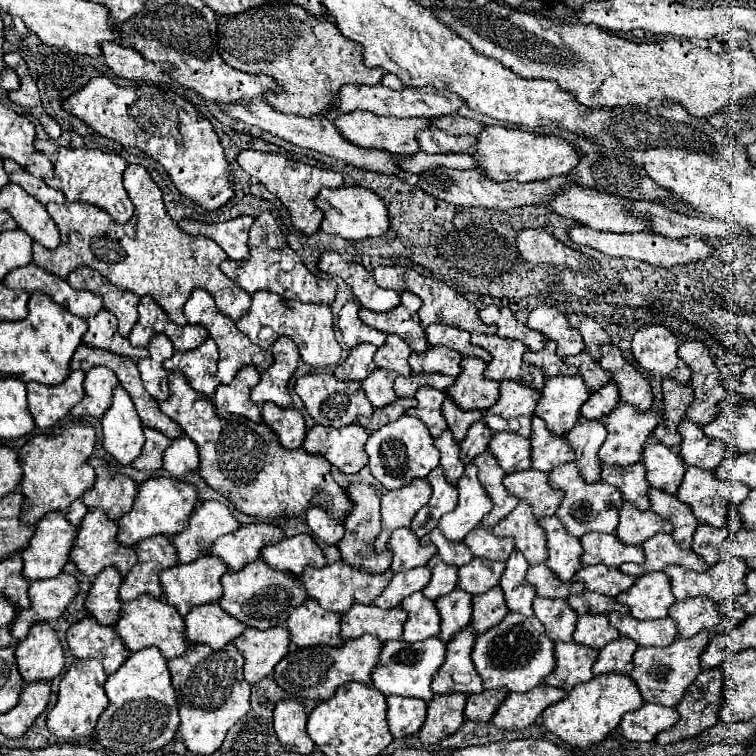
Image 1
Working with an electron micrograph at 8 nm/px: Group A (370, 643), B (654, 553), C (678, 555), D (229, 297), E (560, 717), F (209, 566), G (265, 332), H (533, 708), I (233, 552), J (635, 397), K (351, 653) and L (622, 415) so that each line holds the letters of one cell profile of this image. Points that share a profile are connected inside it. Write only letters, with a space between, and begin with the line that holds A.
A K
B C
D
E
F
G
H
I
J
L

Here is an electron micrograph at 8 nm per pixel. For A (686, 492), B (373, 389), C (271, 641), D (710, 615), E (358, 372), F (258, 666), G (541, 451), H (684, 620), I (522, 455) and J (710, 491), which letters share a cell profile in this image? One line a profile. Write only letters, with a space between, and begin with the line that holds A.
A J
B
C F
D H
E
G
I

